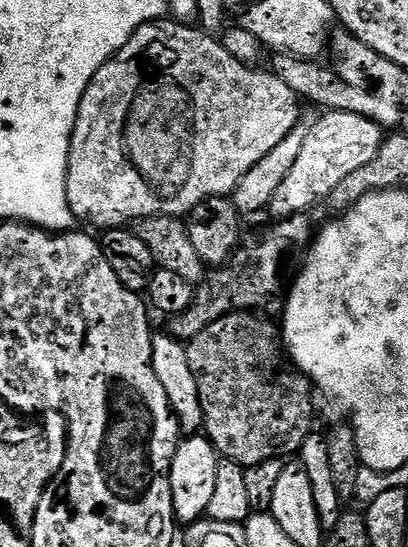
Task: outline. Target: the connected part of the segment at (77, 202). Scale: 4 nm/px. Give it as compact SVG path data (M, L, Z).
M183 21L167 22L146 23L135 30L133 37L129 37L125 46L108 63L101 65L101 69L97 69L81 97L67 157L67 204L80 224L92 223L93 226L99 227L98 229L123 229L128 226L127 219L138 221L185 217L201 201L230 196L249 169L253 169L296 125L300 124L301 99L278 76L267 69L255 71L259 69L252 69L248 64L229 57L222 42L198 26L188 25Z

